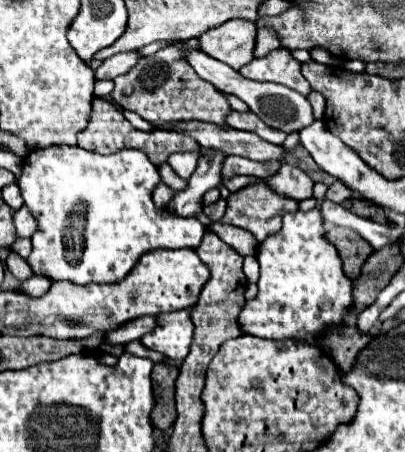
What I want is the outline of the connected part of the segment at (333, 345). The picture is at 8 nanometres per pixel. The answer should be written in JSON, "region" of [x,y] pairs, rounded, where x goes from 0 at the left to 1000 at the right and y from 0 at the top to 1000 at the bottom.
{"region":[[[849,717],[840,726],[840,739],[830,730],[810,735],[805,743],[795,743],[785,752],[785,765],[820,788],[820,796],[830,801],[830,810],[844,823],[864,823],[869,810],[874,810],[874,796],[879,796],[884,779],[899,765],[909,765],[909,757],[919,748],[923,748],[919,739],[894,739],[894,735],[884,735],[879,721],[854,721]]]}

